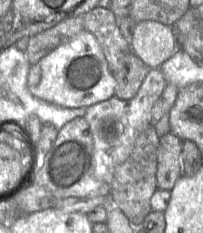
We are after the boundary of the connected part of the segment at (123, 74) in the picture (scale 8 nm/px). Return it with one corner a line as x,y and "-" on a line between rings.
134,52
126,55
122,67
117,72
113,72
117,81
115,96
123,100
132,99
141,87
149,69

